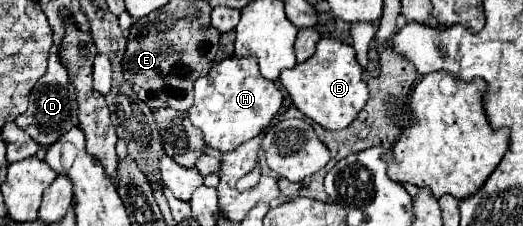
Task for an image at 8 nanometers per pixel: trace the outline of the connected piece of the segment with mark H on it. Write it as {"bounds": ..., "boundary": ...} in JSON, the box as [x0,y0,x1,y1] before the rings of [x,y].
{"bounds":[189,56,283,152],"boundary":[[[237,56],[221,60],[211,72],[195,82],[195,98],[189,108],[189,118],[193,126],[203,132],[205,144],[221,152],[229,152],[239,144],[251,140],[261,130],[265,130],[271,118],[279,112],[283,102],[281,90],[275,82],[261,76],[255,60],[243,60]]]}

